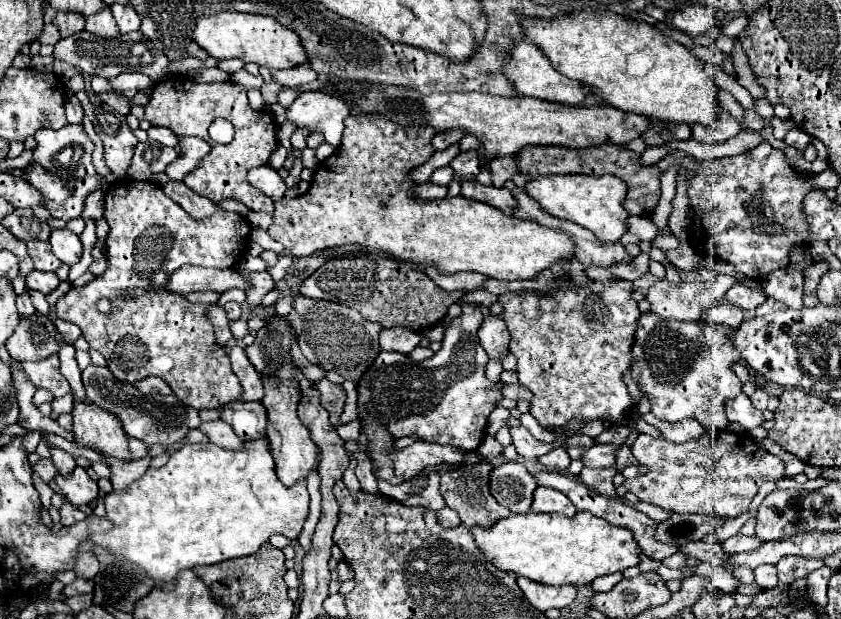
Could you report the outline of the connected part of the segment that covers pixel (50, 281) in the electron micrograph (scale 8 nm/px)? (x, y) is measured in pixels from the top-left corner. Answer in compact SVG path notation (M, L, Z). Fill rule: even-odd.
M31 271L29 277L27 277L27 287L29 289L37 289L41 291L43 295L51 293L53 289L59 287L59 279L55 273L43 273L43 271Z

